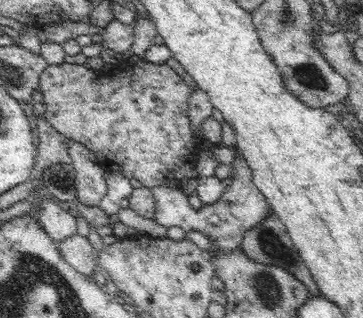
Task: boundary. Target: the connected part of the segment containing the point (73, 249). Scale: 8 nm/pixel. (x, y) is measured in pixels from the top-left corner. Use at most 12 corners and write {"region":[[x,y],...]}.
{"region":[[80,235],[57,245],[62,258],[93,278],[99,267],[90,241]]}

